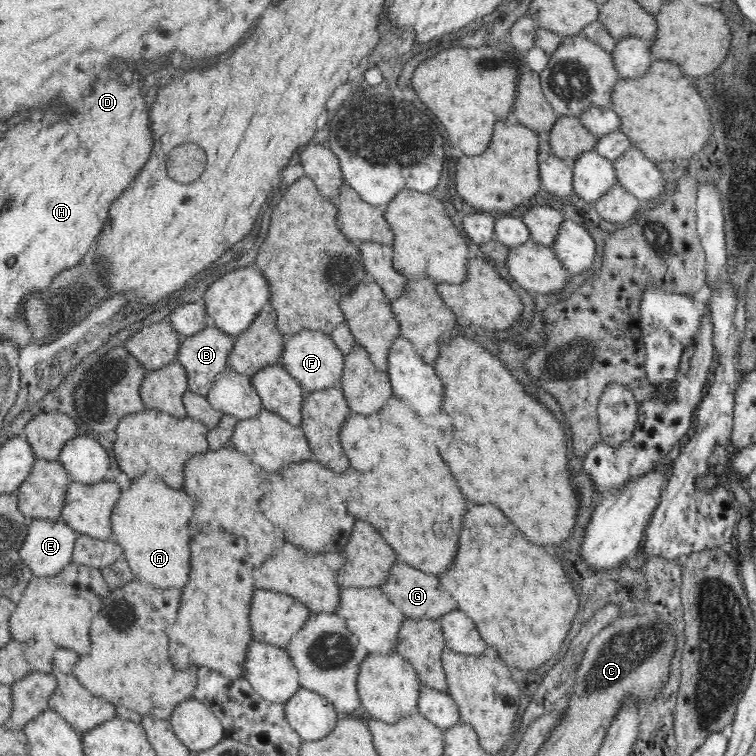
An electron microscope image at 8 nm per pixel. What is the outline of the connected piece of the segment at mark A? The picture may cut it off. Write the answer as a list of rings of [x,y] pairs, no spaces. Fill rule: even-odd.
[[[152,472],[144,474],[142,477],[136,477],[131,480],[130,486],[123,489],[114,504],[114,510],[110,514],[110,524],[113,531],[113,537],[118,545],[122,547],[123,558],[128,563],[136,579],[150,583],[156,588],[179,588],[186,586],[190,580],[190,532],[188,532],[188,522],[180,516],[180,510],[176,512],[178,504],[176,500],[182,498],[192,500],[186,492],[172,490],[166,486],[166,482],[158,474]]]

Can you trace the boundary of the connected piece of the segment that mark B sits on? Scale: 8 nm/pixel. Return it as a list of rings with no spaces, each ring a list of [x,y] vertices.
[[[210,325],[192,336],[184,336],[179,340],[176,362],[186,369],[188,389],[198,395],[207,396],[215,377],[228,368],[228,356],[234,346],[234,338],[216,326]]]

